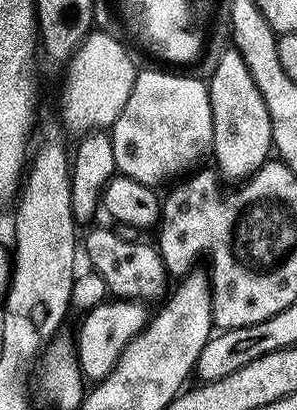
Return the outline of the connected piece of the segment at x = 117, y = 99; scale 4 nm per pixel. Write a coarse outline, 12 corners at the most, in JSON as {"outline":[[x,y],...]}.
{"outline":[[93,31],[68,62],[64,125],[111,130],[138,68]]}

